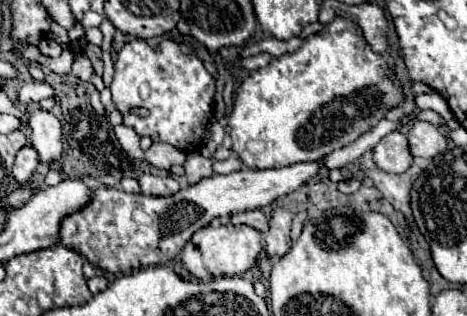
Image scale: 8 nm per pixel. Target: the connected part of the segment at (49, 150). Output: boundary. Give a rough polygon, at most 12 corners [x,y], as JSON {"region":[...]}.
{"region":[[46,109],[26,113],[42,163],[62,155],[62,125]]}

